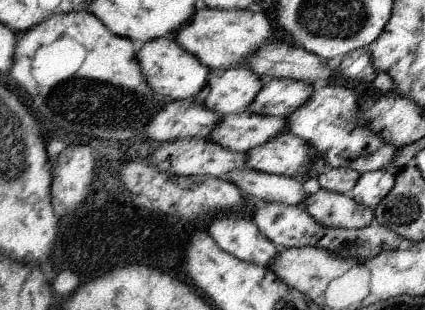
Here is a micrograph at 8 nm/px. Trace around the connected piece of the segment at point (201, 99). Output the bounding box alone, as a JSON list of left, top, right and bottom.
[194,67,263,115]

